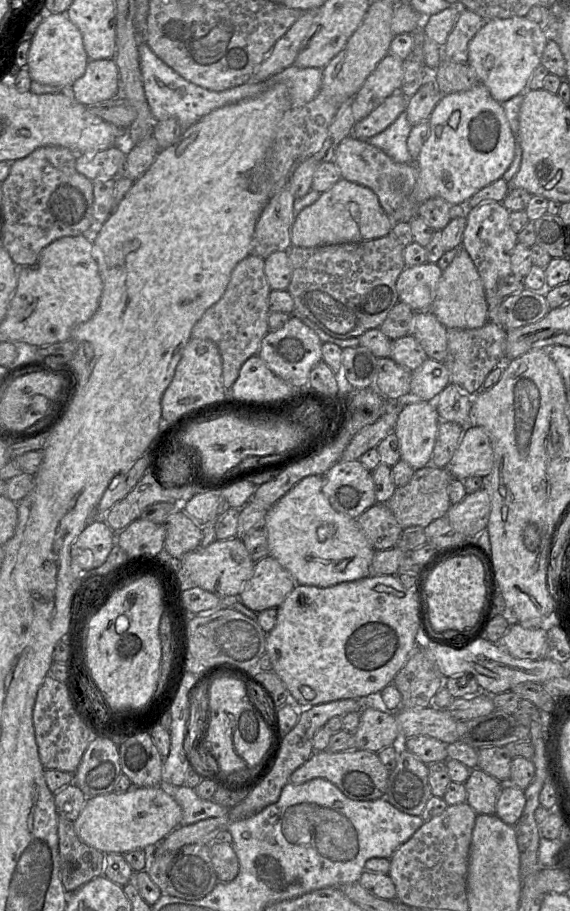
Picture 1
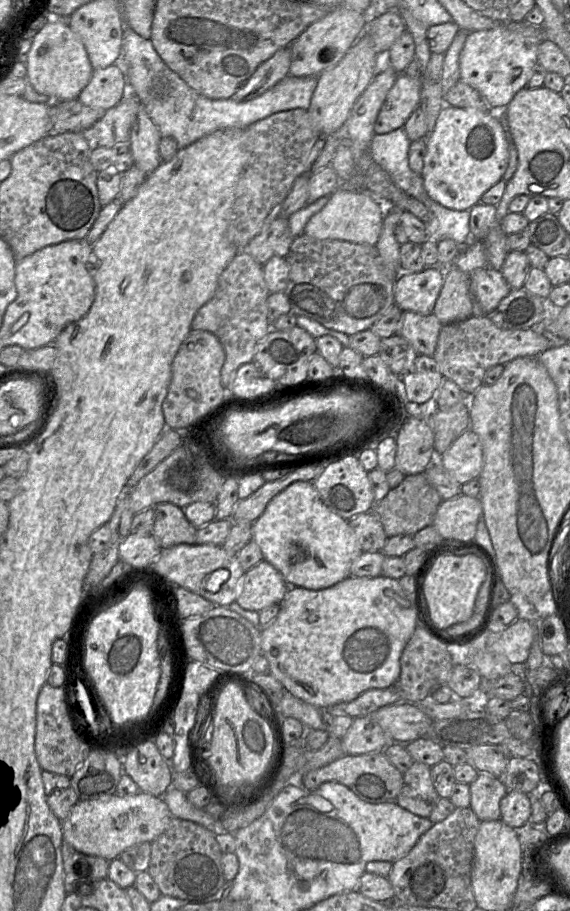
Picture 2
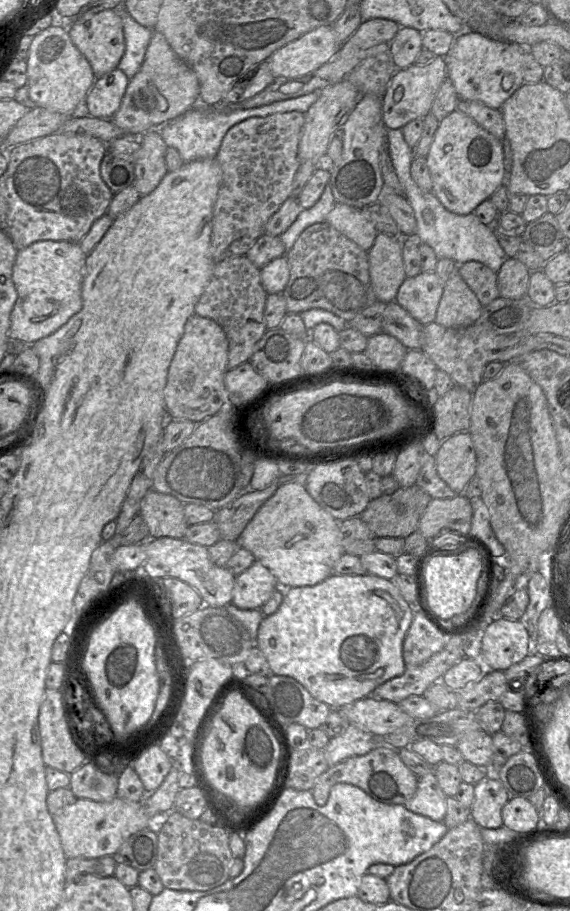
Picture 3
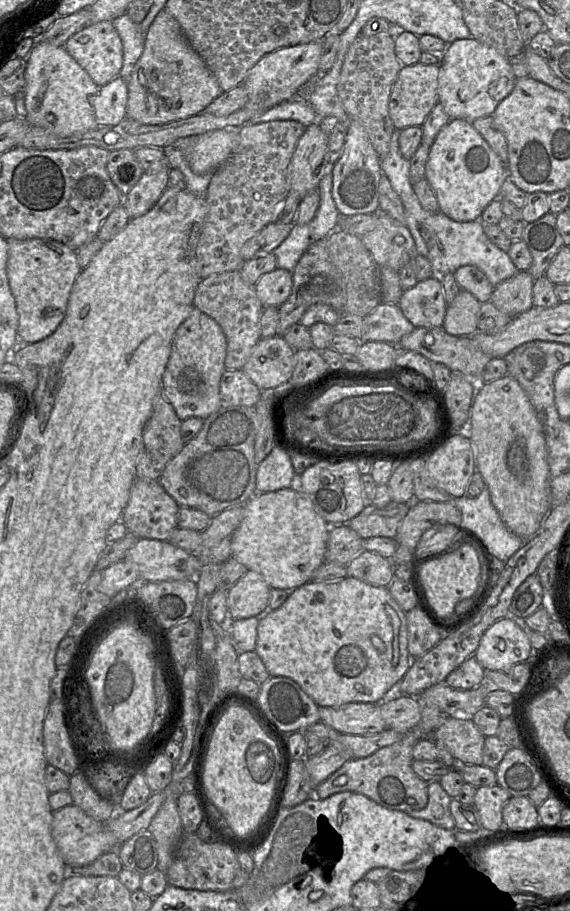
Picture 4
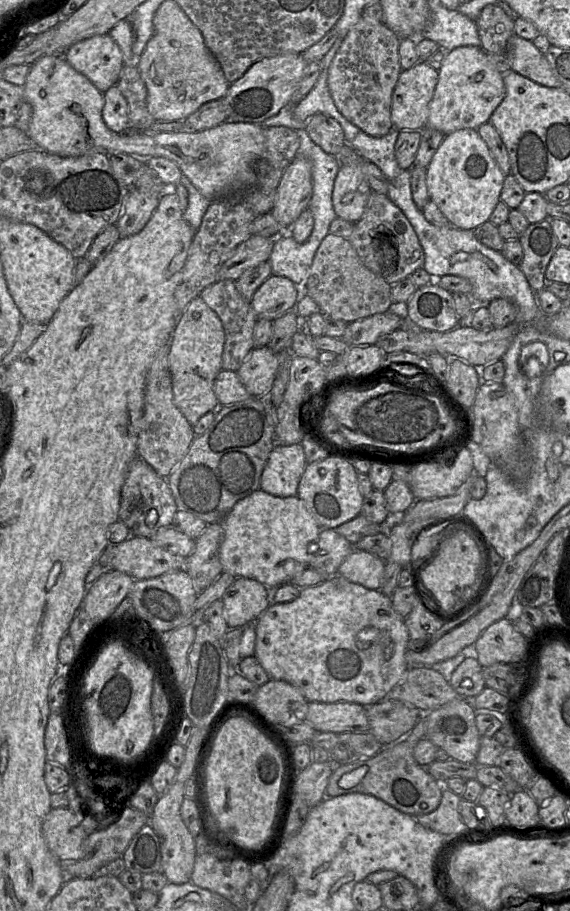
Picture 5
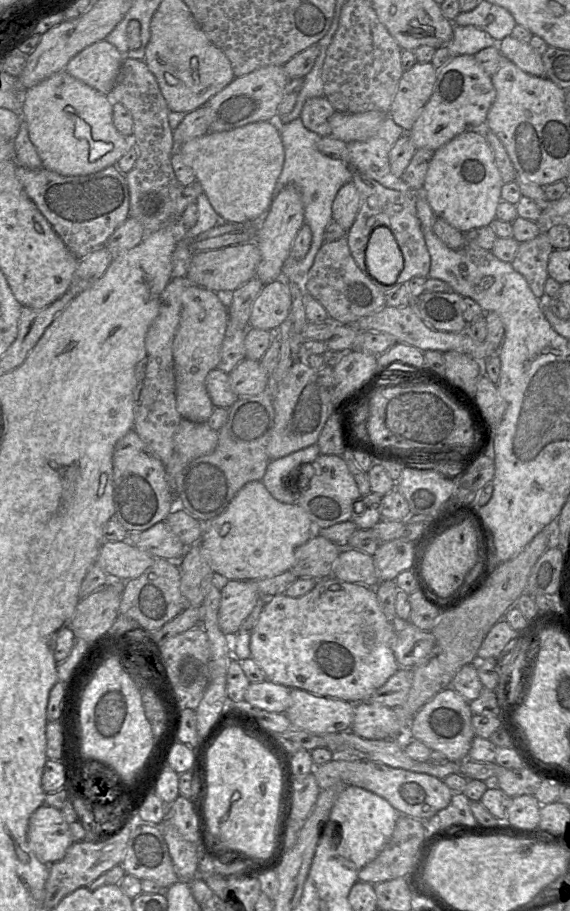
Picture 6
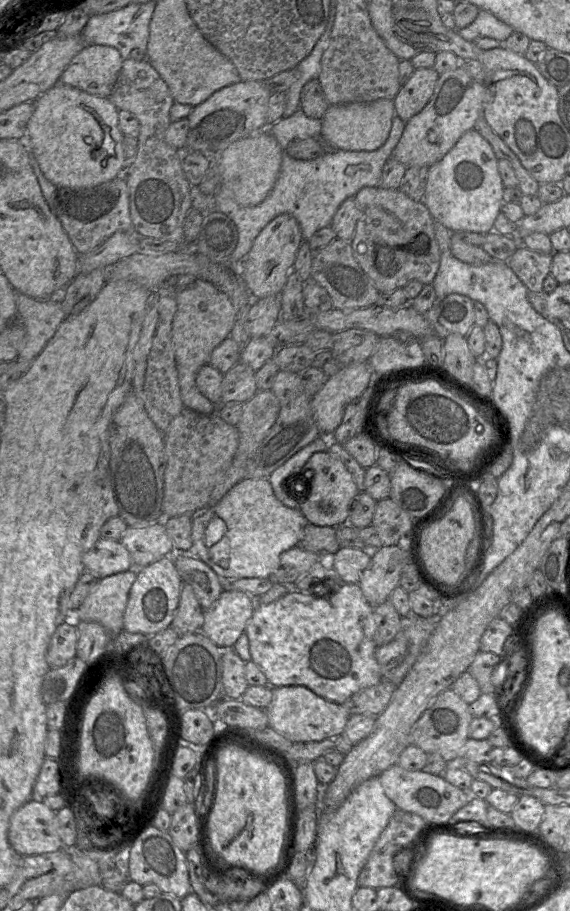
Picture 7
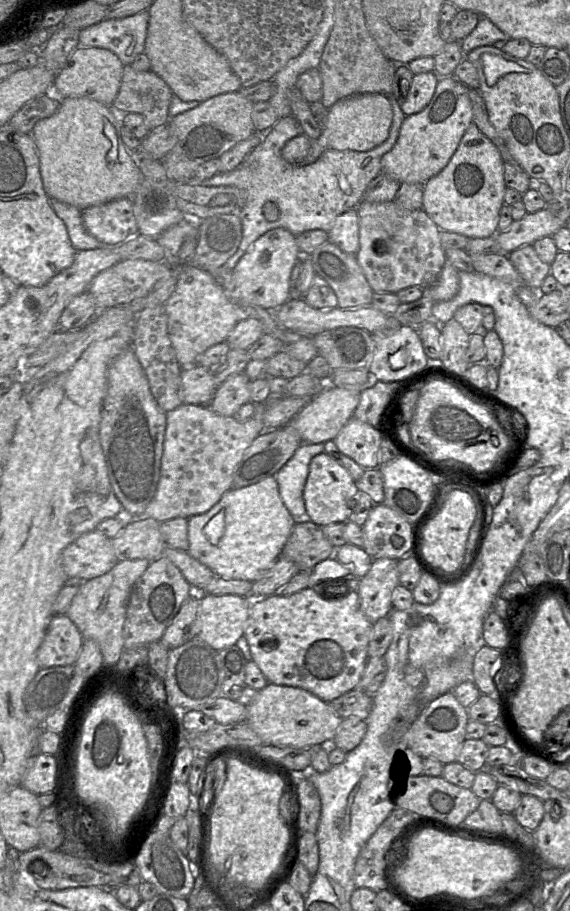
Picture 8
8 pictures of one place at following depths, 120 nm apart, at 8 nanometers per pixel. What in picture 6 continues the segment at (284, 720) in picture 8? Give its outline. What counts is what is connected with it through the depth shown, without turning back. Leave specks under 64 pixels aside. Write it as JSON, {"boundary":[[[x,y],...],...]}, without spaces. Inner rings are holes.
{"boundary":[[[291,688],[291,705],[285,714],[294,728],[314,734],[351,730],[355,705],[337,698],[322,697]]]}

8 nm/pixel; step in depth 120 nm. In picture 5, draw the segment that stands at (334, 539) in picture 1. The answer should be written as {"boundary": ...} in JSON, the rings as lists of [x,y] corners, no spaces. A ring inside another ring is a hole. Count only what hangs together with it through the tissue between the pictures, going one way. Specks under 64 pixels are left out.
{"boundary":[[[261,489],[239,500],[221,523],[223,539],[219,548],[219,559],[223,572],[234,577],[256,579],[269,589],[292,581],[295,575],[310,565],[309,545],[316,542],[322,529],[298,495],[280,497]]]}

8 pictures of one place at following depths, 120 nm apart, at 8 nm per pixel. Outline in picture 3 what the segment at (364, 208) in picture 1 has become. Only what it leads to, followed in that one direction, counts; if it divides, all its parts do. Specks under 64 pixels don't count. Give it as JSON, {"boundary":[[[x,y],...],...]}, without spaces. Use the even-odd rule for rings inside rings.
{"boundary":[[[336,203],[326,218],[326,223],[369,252],[378,234],[366,209]]]}

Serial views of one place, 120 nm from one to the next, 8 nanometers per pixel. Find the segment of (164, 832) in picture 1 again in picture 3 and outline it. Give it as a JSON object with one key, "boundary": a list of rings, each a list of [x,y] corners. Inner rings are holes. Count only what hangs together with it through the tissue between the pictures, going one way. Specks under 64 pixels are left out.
{"boundary":[[[119,797],[106,802],[76,799],[74,803],[59,810],[53,816],[53,821],[67,859],[113,856],[131,835],[156,823],[147,814],[143,802]]]}

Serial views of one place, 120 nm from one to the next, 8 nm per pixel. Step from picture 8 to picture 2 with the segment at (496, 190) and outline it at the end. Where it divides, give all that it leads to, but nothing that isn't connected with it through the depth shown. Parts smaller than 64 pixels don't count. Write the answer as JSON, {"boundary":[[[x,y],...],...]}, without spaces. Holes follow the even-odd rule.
{"boundary":[[[445,105],[433,132],[427,136],[427,151],[421,177],[432,200],[451,210],[470,210],[474,205],[481,203],[482,195],[502,179],[508,161],[508,144],[494,109],[491,109],[490,113],[484,113],[474,108]]]}

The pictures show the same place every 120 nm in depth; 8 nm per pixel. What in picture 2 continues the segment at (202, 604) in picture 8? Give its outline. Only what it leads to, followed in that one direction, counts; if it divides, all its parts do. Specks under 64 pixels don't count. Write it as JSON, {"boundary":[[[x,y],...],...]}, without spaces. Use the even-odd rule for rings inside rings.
{"boundary":[[[265,559],[245,572],[236,602],[249,611],[260,611],[280,603],[289,585],[282,574]]]}

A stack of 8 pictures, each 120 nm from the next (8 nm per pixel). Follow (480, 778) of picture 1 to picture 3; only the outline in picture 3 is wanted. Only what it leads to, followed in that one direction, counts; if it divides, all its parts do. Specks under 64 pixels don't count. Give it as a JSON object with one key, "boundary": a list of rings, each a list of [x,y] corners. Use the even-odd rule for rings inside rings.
{"boundary":[[[489,774],[474,785],[474,799],[470,807],[471,818],[483,828],[499,828],[503,825],[502,807],[510,794],[501,781]]]}

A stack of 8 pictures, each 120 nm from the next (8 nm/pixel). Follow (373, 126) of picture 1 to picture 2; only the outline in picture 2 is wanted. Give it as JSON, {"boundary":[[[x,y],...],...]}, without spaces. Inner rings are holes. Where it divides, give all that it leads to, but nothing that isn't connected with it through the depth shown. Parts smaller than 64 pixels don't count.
{"boundary":[[[398,73],[377,116],[375,134],[387,134],[404,127],[412,112],[421,104],[421,87],[421,79]]]}

